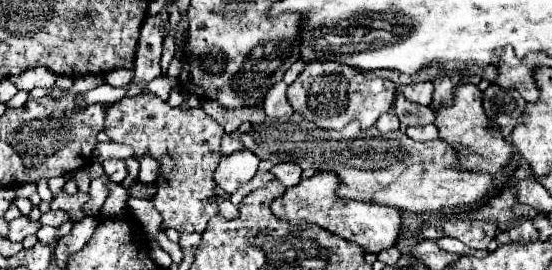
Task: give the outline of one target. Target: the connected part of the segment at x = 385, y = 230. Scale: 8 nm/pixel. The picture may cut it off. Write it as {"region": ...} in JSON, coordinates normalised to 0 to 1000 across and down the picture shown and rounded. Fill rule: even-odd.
{"region":[[[572,637],[558,667],[543,667],[540,689],[522,696],[511,741],[496,741],[496,793],[522,822],[562,822],[598,852],[609,874],[638,889],[656,911],[659,933],[692,933],[717,904],[725,874],[725,785],[707,763],[678,748],[645,748],[612,733],[612,652],[598,637]]]}

